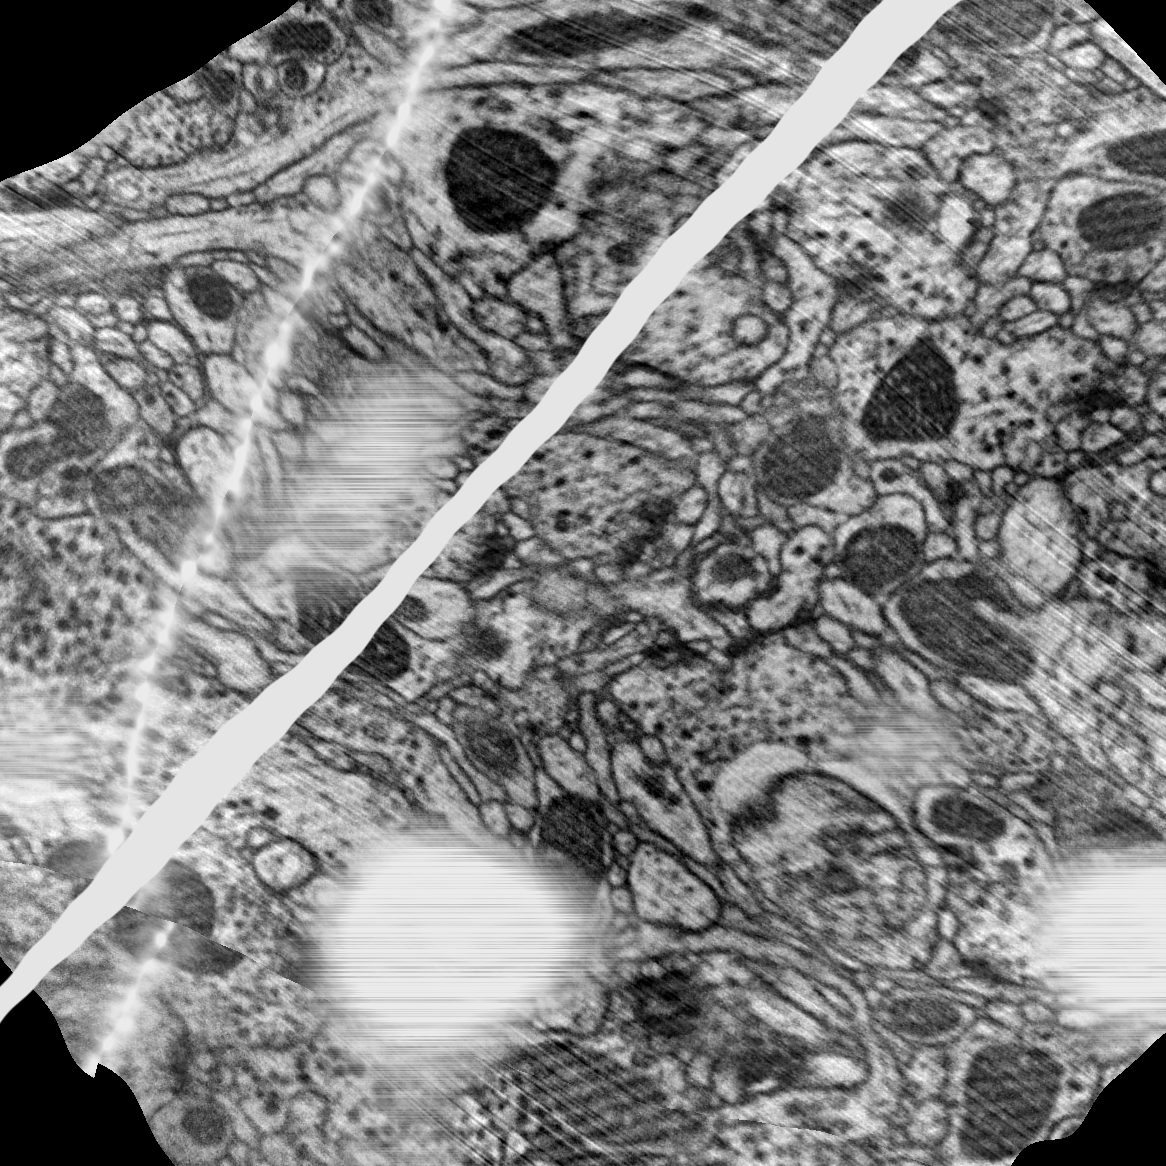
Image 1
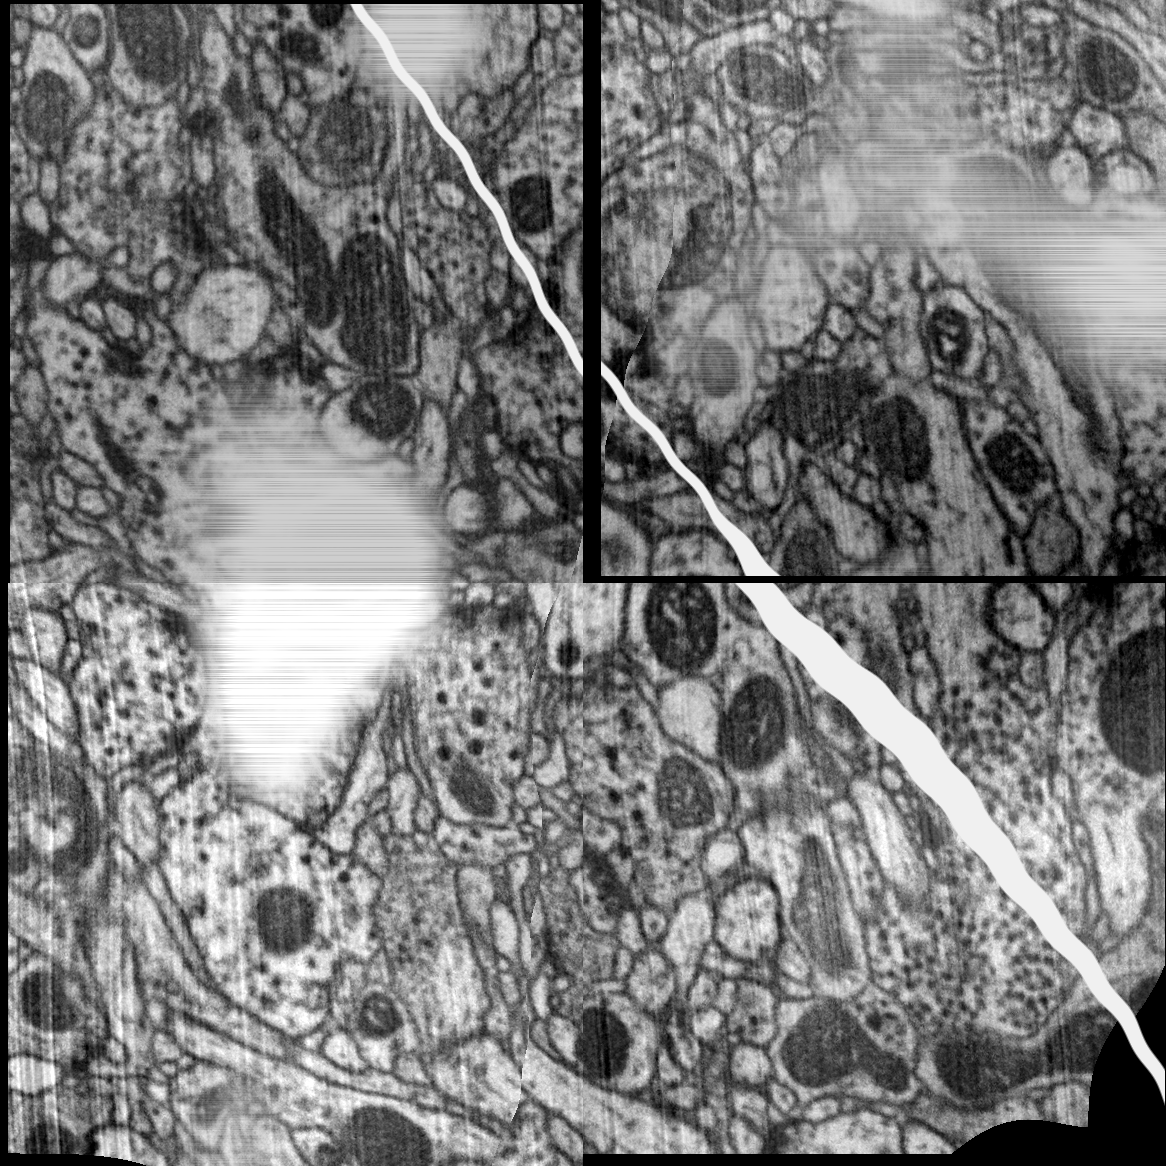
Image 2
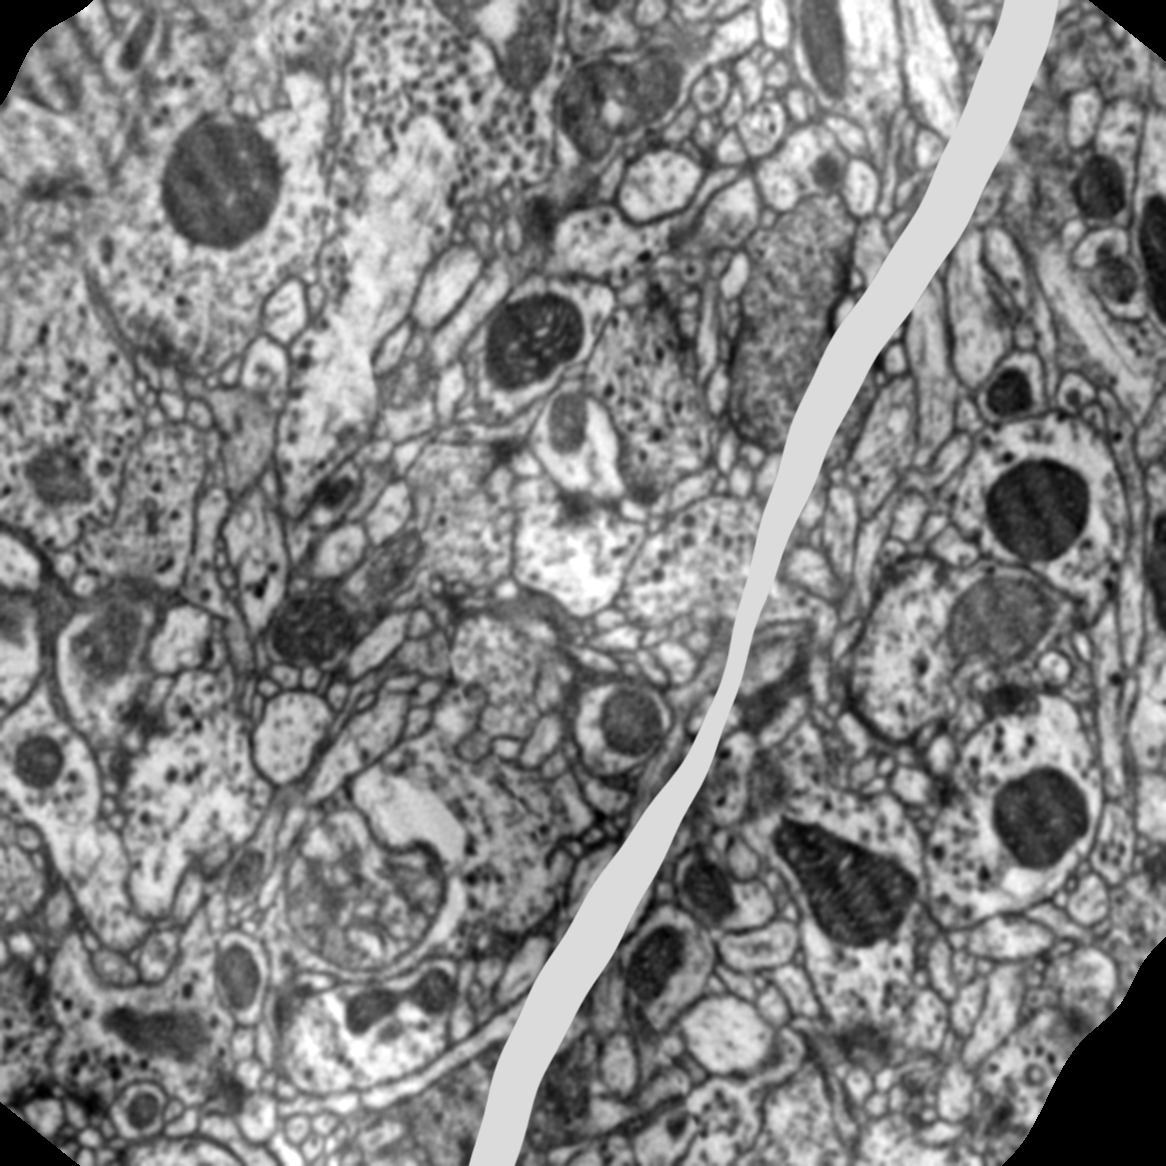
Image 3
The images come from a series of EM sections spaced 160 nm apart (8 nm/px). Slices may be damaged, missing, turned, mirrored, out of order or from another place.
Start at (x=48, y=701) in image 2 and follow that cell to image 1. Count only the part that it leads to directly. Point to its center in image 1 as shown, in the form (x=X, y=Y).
(x=766, y=104)

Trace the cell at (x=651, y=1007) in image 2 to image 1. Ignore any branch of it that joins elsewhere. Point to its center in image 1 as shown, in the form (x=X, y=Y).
(x=233, y=386)

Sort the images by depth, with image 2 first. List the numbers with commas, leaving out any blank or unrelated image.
2, 1, 3

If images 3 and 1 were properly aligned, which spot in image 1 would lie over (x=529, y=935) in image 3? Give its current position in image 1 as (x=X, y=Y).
(x=898, y=707)

